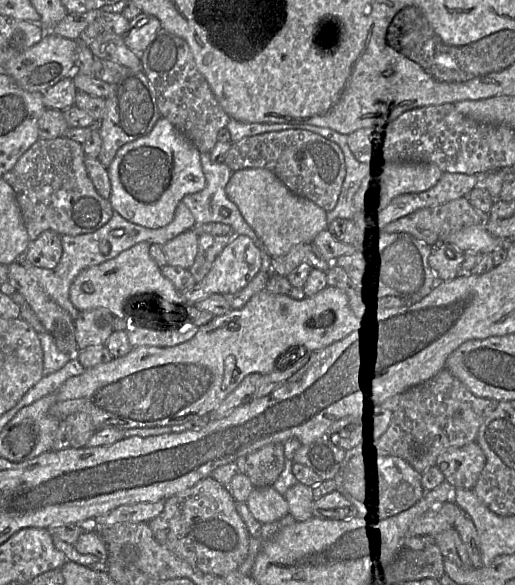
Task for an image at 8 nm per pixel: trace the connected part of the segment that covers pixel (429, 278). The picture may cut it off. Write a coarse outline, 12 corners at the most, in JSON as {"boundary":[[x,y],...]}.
{"boundary":[[377,231],[364,280],[372,303],[411,304],[438,283],[433,247],[405,232]]}

